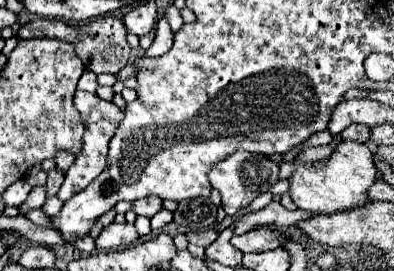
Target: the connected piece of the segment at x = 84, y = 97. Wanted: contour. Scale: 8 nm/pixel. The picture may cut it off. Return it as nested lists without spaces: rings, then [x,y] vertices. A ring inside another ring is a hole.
[[[77,90],[75,94],[75,108],[79,110],[81,114],[81,120],[85,124],[85,136],[83,136],[83,150],[77,154],[73,166],[67,170],[65,174],[65,180],[57,192],[57,198],[61,198],[63,202],[73,198],[75,194],[79,194],[97,174],[101,174],[107,166],[107,152],[109,152],[109,142],[119,126],[119,122],[123,120],[123,112],[119,106],[115,106],[113,102],[107,102],[103,98],[99,98],[97,94],[91,94],[91,92],[83,92],[83,90]]]

